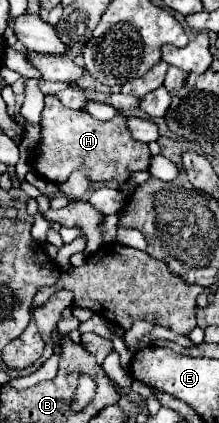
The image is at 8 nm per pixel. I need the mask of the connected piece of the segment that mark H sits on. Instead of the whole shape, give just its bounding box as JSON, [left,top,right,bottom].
[33,96,151,184]

